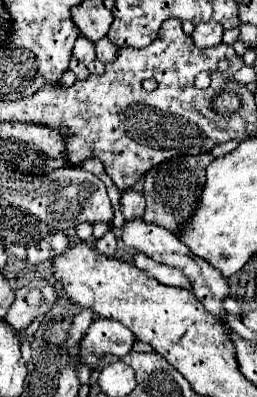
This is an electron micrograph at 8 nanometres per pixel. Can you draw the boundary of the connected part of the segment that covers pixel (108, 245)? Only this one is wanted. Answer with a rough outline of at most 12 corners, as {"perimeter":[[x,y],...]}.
{"perimeter":[[109,230],[95,242],[97,250],[113,256],[117,250],[117,236]]}

